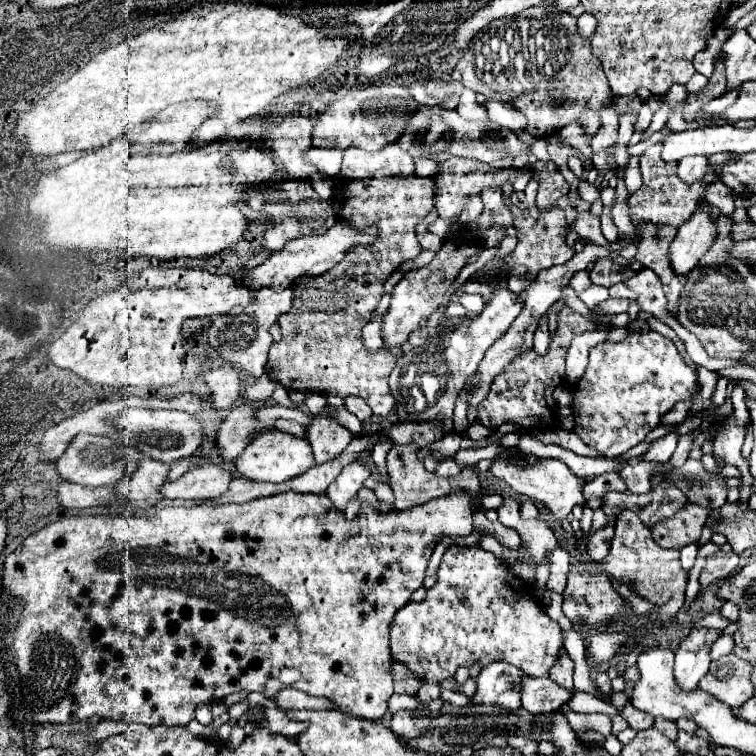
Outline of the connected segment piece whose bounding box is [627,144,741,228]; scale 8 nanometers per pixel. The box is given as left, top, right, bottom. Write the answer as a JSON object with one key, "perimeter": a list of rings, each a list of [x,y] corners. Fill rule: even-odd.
{"perimeter":[[[655,144],[640,157],[643,186],[635,194],[631,194],[627,200],[629,216],[637,222],[651,222],[655,226],[675,226],[675,228],[679,228],[685,220],[689,220],[691,214],[699,208],[699,204],[705,200],[703,197],[704,188],[720,180],[722,168],[731,161],[737,161],[737,158],[741,156],[727,153],[714,154],[708,158],[710,164],[706,176],[692,184],[685,184],[677,176],[678,165],[675,162],[661,160],[661,151],[662,145]],[[642,160],[645,174],[642,171]]]}

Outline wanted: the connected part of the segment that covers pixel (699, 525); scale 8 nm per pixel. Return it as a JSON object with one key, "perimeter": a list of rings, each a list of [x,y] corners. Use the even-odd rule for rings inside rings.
{"perimeter":[[[687,502],[685,508],[679,510],[675,516],[663,518],[661,522],[653,524],[651,534],[659,546],[681,550],[687,544],[700,539],[707,516],[709,516],[707,508]]]}

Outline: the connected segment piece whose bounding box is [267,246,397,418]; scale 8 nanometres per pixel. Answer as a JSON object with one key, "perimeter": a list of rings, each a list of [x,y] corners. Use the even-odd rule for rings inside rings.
{"perimeter":[[[367,246],[353,247],[337,266],[295,286],[292,308],[277,321],[282,338],[271,346],[267,374],[289,390],[337,394],[341,398],[359,396],[371,406],[375,416],[385,418],[395,408],[387,378],[395,368],[397,354],[387,346],[375,352],[361,342],[361,330],[384,294],[379,284],[369,284],[371,262],[363,248]],[[295,316],[303,324],[293,324]]]}

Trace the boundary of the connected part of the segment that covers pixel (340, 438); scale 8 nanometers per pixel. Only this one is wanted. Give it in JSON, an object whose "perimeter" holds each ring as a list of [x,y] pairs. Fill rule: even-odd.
{"perimeter":[[[329,406],[313,414],[313,420],[307,426],[305,436],[313,446],[317,464],[325,464],[337,458],[345,450],[345,446],[351,442],[351,432],[337,422]]]}

